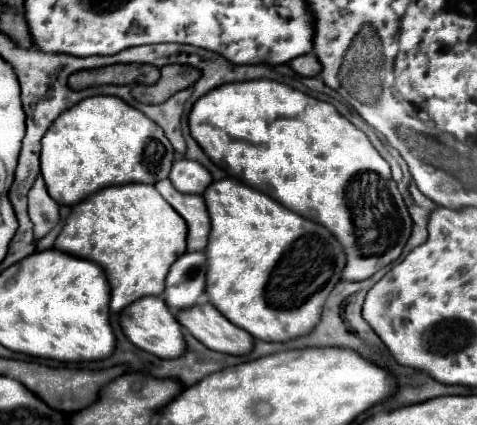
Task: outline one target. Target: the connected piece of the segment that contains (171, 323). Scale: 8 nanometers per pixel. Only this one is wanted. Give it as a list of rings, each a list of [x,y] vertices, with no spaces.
[[[158,296],[140,298],[132,306],[124,308],[120,314],[120,322],[122,322],[122,328],[124,328],[124,332],[132,344],[136,344],[138,348],[142,348],[142,350],[146,350],[158,358],[170,360],[170,358],[182,356],[186,352],[186,340],[184,340],[184,332],[182,332],[180,322],[168,310],[166,302]]]

